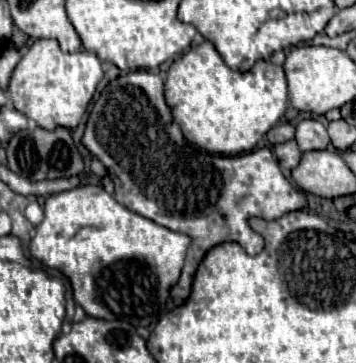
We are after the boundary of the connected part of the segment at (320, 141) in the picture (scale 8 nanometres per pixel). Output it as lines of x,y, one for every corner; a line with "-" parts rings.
304,119
296,125
296,143
300,147
302,153
306,151
318,151
318,149
326,149
330,139
326,133
326,127
314,119

